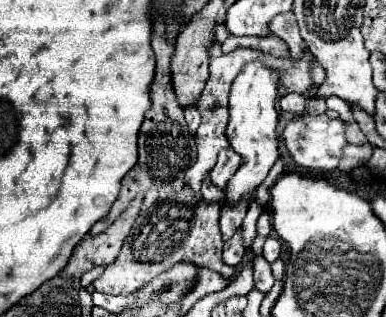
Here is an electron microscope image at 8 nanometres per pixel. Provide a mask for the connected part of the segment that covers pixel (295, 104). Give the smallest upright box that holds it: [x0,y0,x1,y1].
[280,93,304,113]

